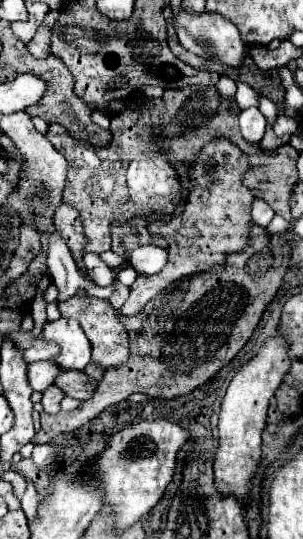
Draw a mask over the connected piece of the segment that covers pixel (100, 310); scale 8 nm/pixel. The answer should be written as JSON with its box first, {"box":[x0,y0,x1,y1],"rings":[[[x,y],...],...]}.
{"box":[60,290,130,366],"rings":[[[78,290],[78,294],[70,300],[68,306],[60,308],[60,312],[62,312],[62,316],[76,318],[80,322],[84,334],[90,338],[90,344],[92,344],[92,362],[98,362],[98,364],[104,364],[104,366],[118,366],[118,364],[128,360],[128,356],[130,356],[130,352],[128,352],[128,344],[130,344],[128,332],[120,324],[120,320],[116,318],[114,308],[108,300],[92,298],[84,290]]]}

